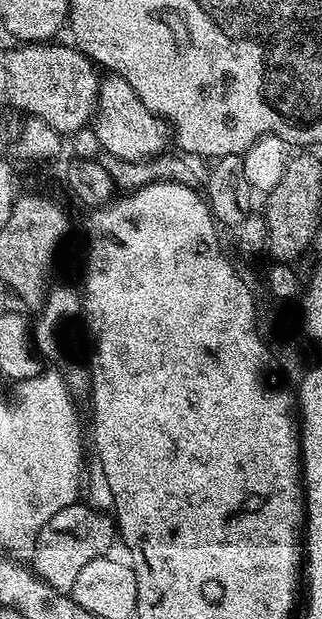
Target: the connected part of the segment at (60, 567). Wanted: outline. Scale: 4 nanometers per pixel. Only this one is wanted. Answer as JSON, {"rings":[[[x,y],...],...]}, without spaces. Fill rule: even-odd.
{"rings":[[[78,503],[68,505],[59,510],[39,531],[37,541],[31,550],[31,568],[38,577],[58,589],[60,593],[68,594],[72,590],[79,571],[91,563],[91,559],[104,557],[115,545],[115,521],[108,512],[97,514],[89,505]]]}

